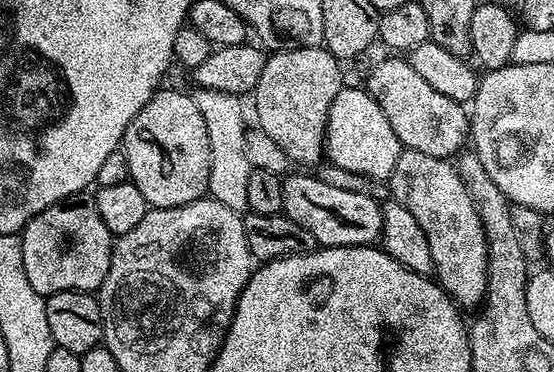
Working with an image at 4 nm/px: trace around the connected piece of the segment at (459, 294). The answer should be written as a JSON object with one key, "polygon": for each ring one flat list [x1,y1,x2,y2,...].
{"polygon":[[404,148,387,184,392,200,403,205,423,228,431,250,436,282,441,284,458,308,480,308,485,302,489,280,486,234,483,233,477,204,467,193,456,166,450,160]]}

